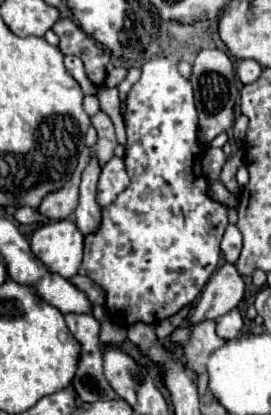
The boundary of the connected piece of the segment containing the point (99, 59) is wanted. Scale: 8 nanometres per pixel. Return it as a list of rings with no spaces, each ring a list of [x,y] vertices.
[[[59,18],[51,30],[59,36],[59,50],[63,54],[79,56],[85,64],[85,72],[89,80],[95,86],[103,86],[111,52],[97,46],[97,42],[89,38],[73,18]]]

